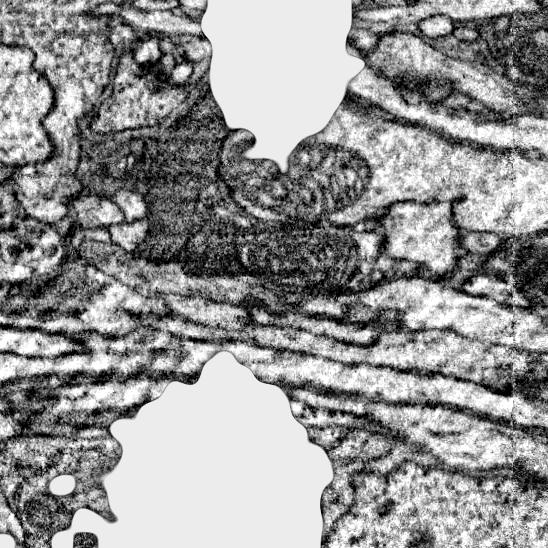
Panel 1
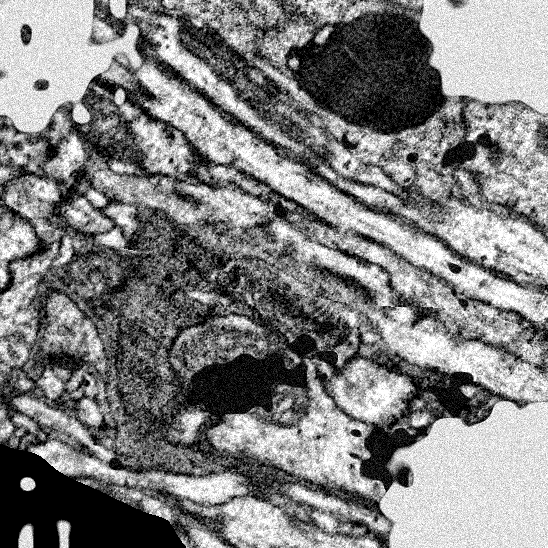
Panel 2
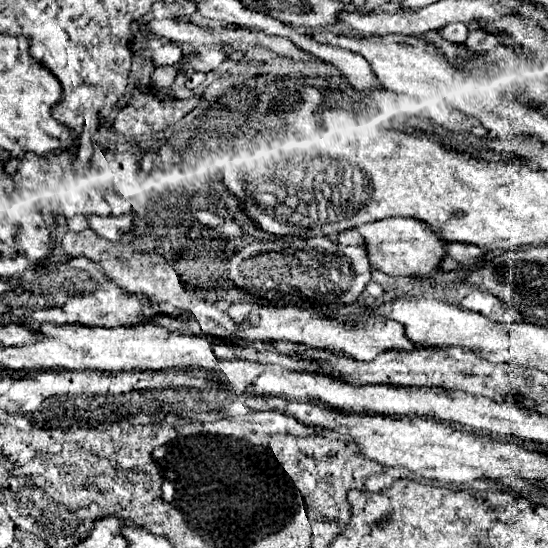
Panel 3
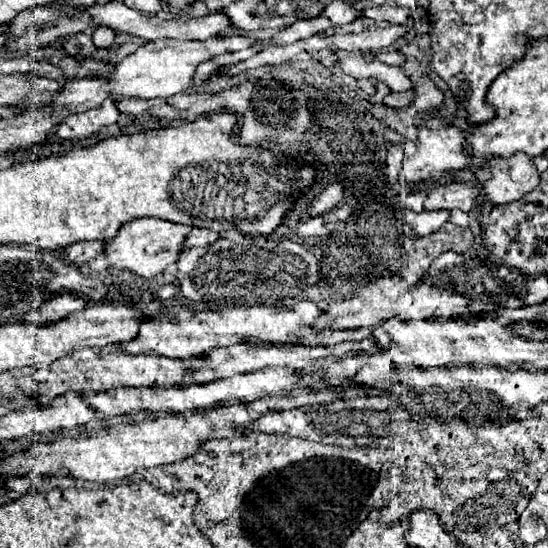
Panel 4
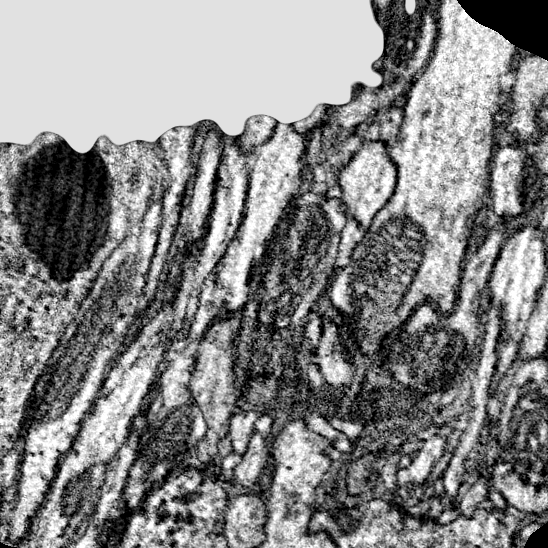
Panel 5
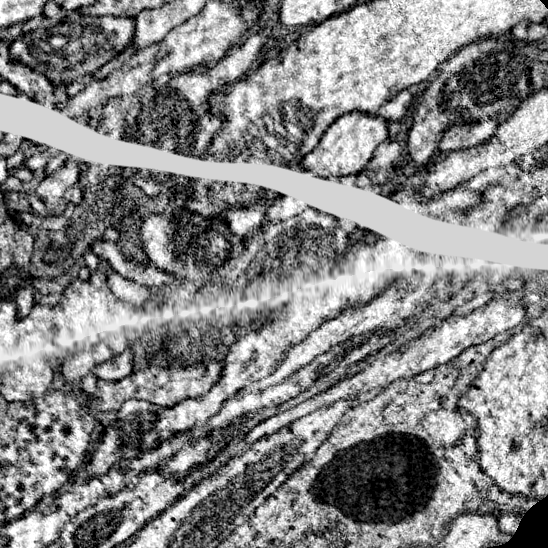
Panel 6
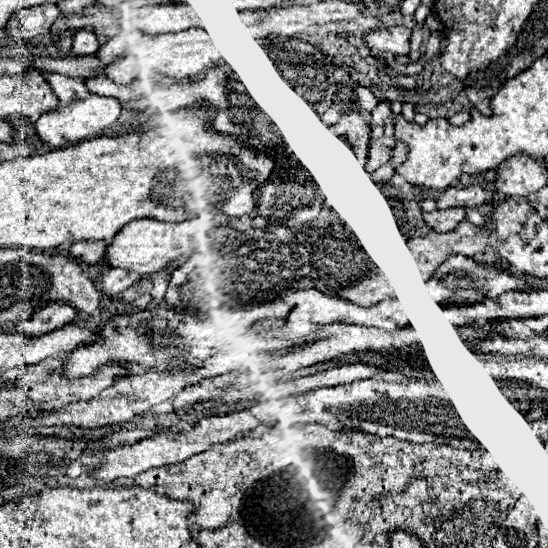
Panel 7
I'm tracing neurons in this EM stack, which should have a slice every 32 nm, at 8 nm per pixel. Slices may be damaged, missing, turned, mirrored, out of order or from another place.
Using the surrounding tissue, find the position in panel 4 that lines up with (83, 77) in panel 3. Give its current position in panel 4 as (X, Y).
(478, 55)

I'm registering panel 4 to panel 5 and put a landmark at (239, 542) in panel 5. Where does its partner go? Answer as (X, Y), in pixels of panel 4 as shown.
(530, 174)

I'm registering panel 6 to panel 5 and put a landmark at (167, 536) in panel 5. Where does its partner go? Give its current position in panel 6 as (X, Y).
(34, 453)

